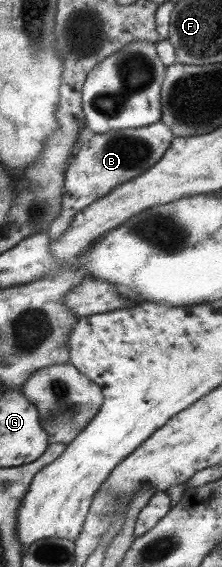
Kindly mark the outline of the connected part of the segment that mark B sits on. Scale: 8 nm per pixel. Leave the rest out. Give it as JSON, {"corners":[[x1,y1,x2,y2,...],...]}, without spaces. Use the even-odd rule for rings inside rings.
{"corners":[[160,120,132,130,112,129,104,133,88,134,65,168,61,210,46,231,49,239,60,237,69,228,76,213,93,201,105,197,115,187,151,169,168,150,172,138,172,132]]}

